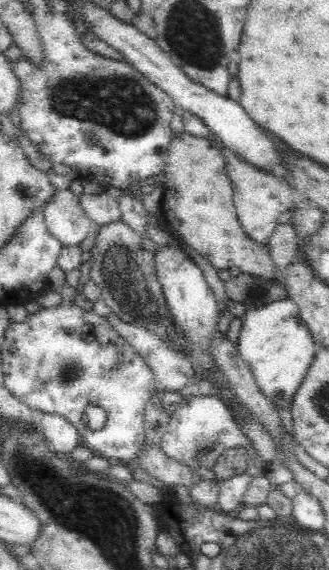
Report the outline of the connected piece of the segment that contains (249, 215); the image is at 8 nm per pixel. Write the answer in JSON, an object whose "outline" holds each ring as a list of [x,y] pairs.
{"outline":[[[223,151],[227,160],[227,174],[233,183],[233,201],[235,202],[236,214],[243,231],[249,239],[267,247],[269,239],[279,224],[279,216],[293,207],[294,189],[284,178],[278,178],[273,173],[264,172],[243,160],[236,154]]]}

